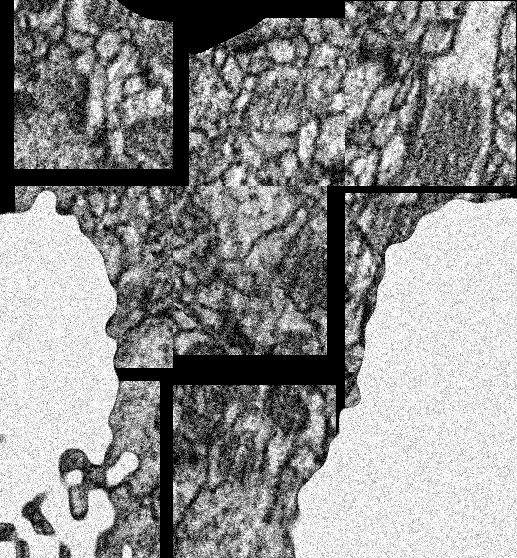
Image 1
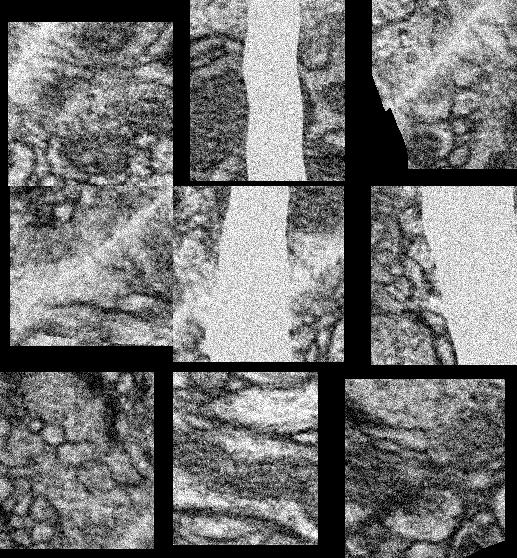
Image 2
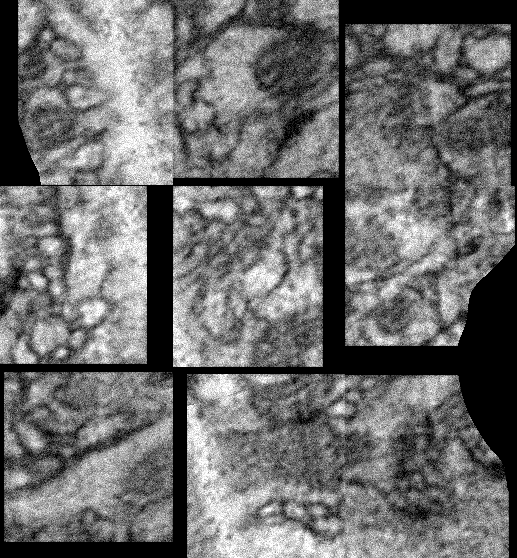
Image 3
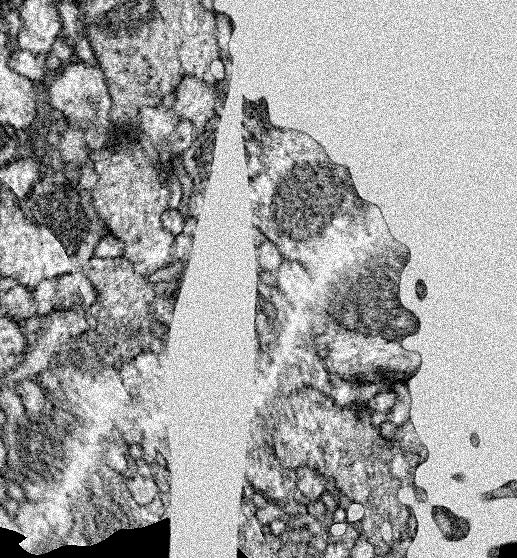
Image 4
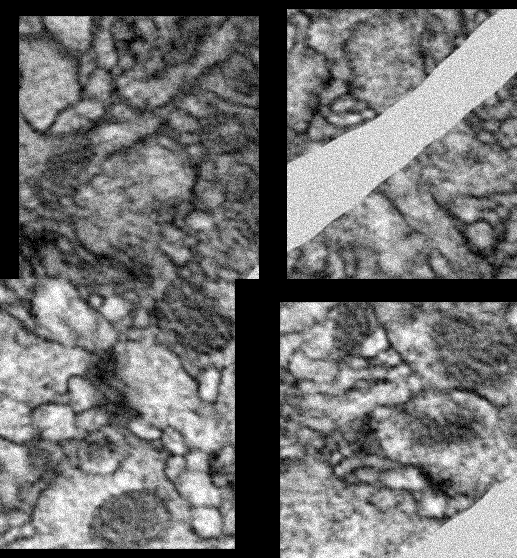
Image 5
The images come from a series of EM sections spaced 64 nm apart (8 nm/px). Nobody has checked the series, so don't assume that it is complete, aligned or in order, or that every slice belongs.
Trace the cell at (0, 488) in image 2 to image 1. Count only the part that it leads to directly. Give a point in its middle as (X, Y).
(280, 49)

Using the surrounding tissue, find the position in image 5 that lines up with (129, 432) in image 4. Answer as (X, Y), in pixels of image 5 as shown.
(174, 235)

